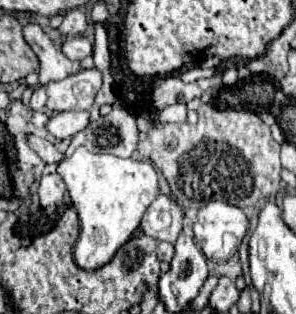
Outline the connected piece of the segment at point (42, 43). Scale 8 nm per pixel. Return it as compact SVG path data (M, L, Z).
M25 24L23 26L23 36L41 60L39 82L43 86L49 84L49 82L55 82L55 80L63 80L63 78L81 70L79 62L71 62L61 50L55 48L51 38L41 30L39 24Z

